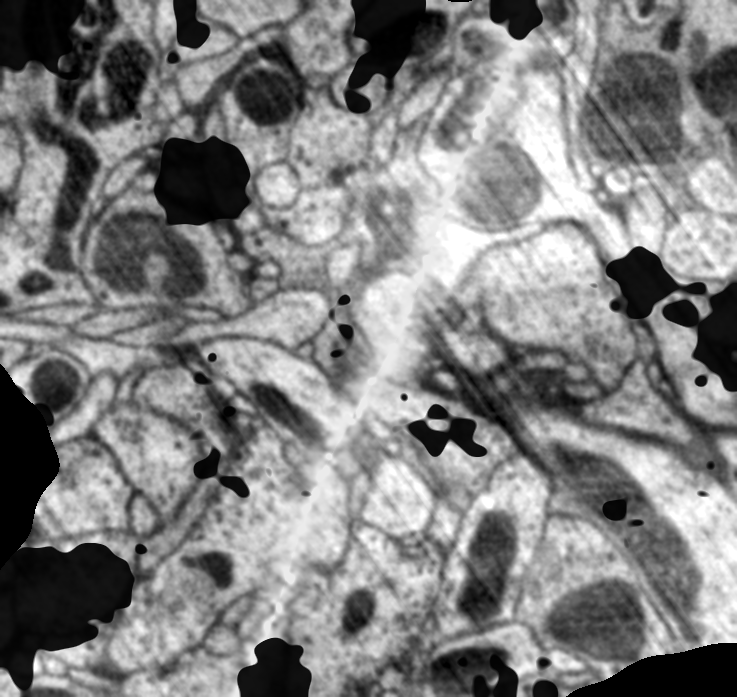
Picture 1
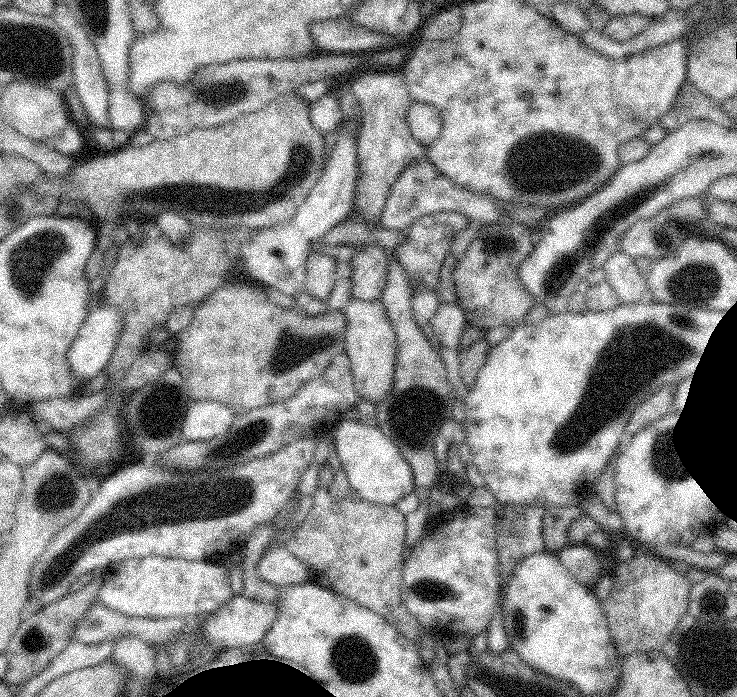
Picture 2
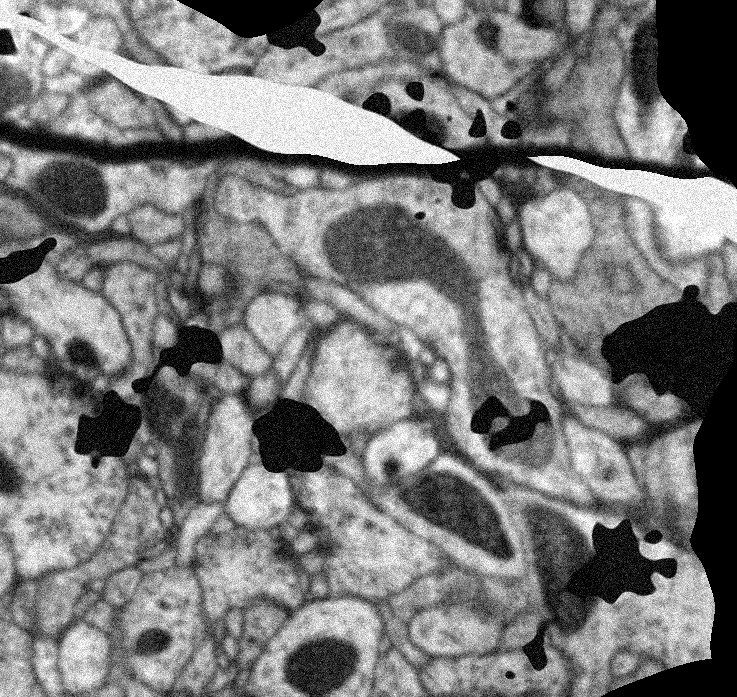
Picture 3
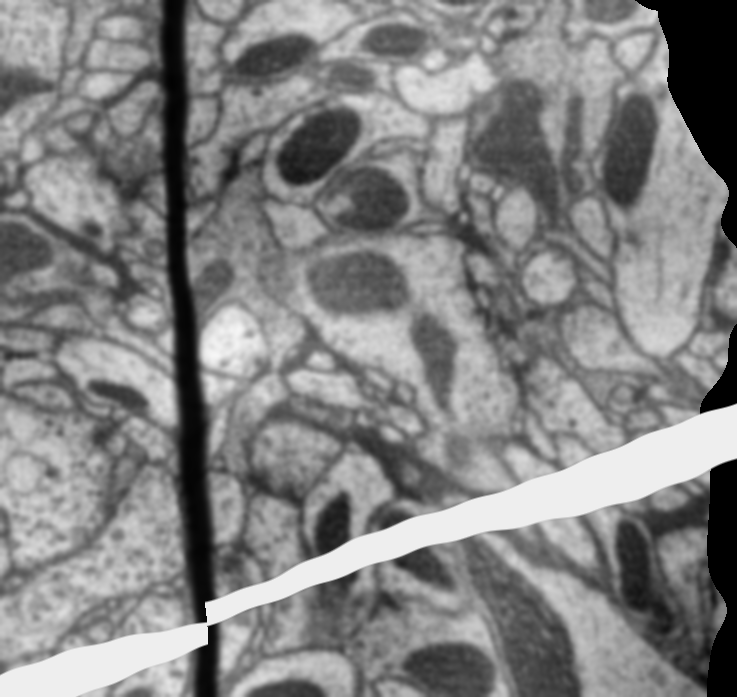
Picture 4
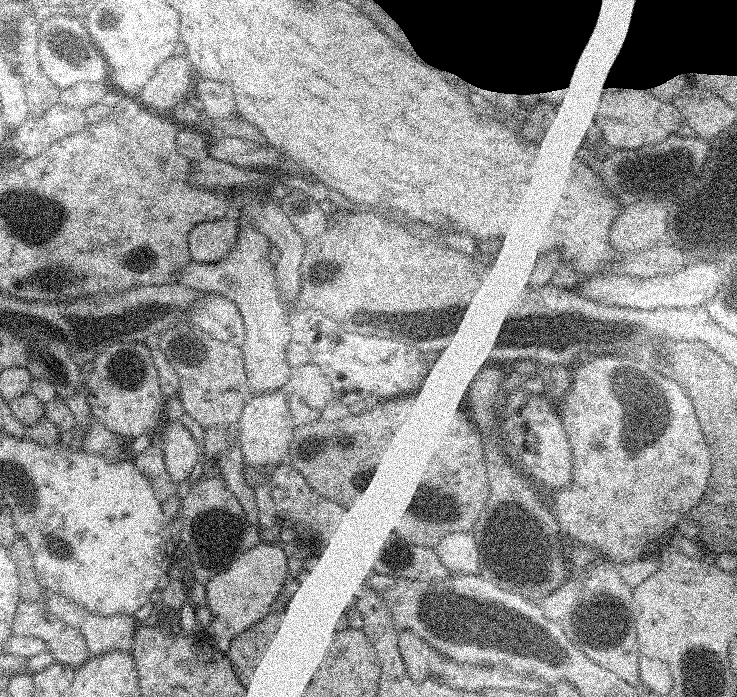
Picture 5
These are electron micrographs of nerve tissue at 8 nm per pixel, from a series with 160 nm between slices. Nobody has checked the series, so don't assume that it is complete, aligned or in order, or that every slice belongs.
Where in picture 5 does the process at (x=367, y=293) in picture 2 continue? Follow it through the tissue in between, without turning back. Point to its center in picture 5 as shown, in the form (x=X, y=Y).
(x=245, y=277)

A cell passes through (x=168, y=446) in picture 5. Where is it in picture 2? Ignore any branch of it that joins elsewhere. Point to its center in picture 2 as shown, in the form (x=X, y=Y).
(x=450, y=322)

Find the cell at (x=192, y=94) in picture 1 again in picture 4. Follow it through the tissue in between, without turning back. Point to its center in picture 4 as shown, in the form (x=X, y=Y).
(x=106, y=85)

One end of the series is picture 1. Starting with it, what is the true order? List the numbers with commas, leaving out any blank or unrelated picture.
1, 4, 3, 2, 5

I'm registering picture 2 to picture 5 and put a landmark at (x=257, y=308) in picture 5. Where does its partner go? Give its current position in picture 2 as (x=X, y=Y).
(x=383, y=190)

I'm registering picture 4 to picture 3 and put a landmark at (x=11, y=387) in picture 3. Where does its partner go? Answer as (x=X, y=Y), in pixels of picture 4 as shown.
(x=16, y=405)

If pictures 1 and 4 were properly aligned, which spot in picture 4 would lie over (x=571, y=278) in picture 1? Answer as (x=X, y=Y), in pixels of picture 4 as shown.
(x=432, y=287)

